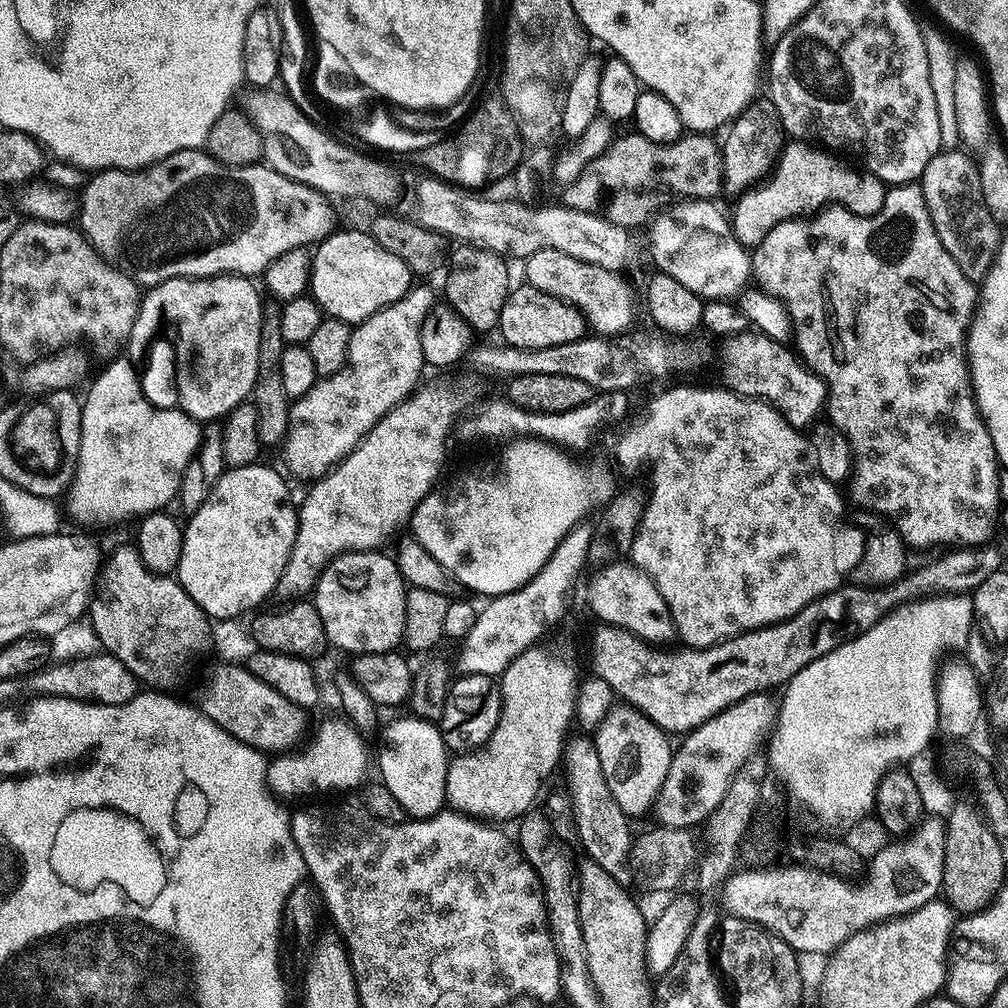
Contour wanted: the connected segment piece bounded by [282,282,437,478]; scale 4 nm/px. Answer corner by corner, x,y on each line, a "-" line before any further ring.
424,282
417,283
409,288
405,296
398,298
398,302
380,312
375,312
370,318
352,328
348,360
344,364
344,369
333,376
317,379
316,385
290,407
288,432
282,448
285,449
284,458
288,462
288,468
294,475
312,476
311,478
325,476
356,449
364,435
390,409
403,404
413,395
417,387
415,384
420,380
420,371
426,368
420,341
422,326
434,309
437,303
435,300
435,294
424,285

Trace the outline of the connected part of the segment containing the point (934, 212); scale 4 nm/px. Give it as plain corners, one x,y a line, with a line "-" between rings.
942,150
934,158
930,158
918,183
926,198
926,210
930,214
930,222
934,222
934,230
938,234
942,246
946,246
946,254
950,254
950,258
954,258
954,262
958,262
958,270
962,270
962,274
966,274
966,278
980,282
983,281
992,265
990,262
984,262
984,256
996,256
996,252
1000,248
1002,233
999,230
1001,227
993,219
984,201
977,165
967,155
971,156
964,150

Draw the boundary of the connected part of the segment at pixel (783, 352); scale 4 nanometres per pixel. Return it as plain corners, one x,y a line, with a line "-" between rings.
759,330
729,335
723,342
722,356
727,370
722,382
728,391
772,405
795,428
804,430
807,424
817,423
815,420
826,408
827,387
787,343
770,338

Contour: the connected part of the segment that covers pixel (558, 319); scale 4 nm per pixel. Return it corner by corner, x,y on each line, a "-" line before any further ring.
527,282
521,285
521,288
513,287
509,291
506,302
502,306
498,336
501,336
499,339
505,345
530,349
552,347
574,342
586,336
584,315
574,305
554,298

